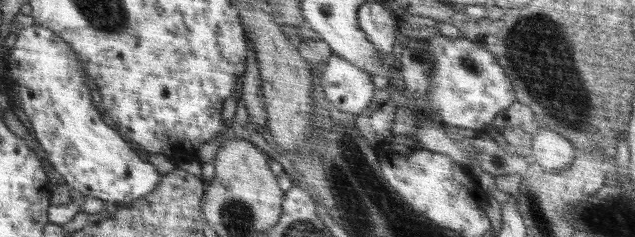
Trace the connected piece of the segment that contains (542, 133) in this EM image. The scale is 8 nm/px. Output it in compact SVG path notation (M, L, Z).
M539 128L530 136L527 144L530 154L535 157L535 163L540 164L544 170L563 170L576 155L577 148L557 132Z

